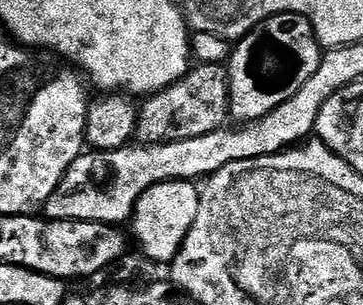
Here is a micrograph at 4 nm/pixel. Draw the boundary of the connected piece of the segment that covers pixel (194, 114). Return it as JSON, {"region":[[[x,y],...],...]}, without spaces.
{"region":[[[195,63],[173,85],[142,100],[134,142],[148,147],[189,141],[189,137],[205,137],[214,131],[224,130],[228,126],[230,114],[226,66],[221,63]]]}

